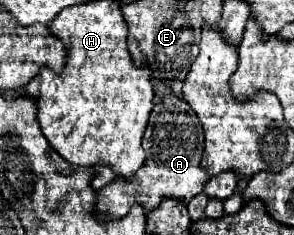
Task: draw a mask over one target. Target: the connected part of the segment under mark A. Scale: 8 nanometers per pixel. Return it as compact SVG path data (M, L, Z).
M167 95L155 103L149 115L149 127L143 137L143 149L147 153L145 163L131 179L115 179L99 191L97 211L105 219L127 215L133 203L141 203L145 211L151 211L161 203L163 197L177 197L189 203L189 199L199 195L209 181L207 171L201 167L203 127L183 97Z

